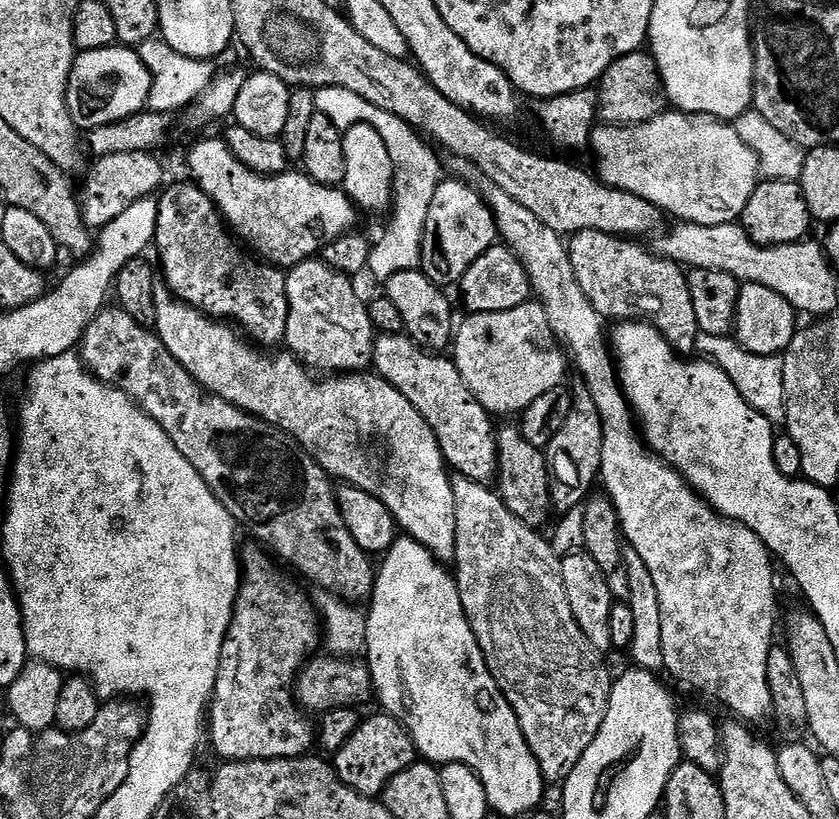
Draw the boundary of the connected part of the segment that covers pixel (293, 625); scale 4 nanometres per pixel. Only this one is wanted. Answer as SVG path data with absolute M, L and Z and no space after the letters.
M255 547L242 552L242 583L222 646L216 689L210 701L210 723L206 728L207 735L208 732L212 735L213 750L224 762L289 760L291 756L307 756L314 748L314 724L307 720L307 715L300 716L302 708L294 699L293 685L300 671L322 648L322 620L314 600L298 585L280 576L277 561L263 547Z

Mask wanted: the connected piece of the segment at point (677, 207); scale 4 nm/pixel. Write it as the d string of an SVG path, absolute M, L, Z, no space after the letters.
M666 110L660 116L654 117L650 122L642 122L641 124L605 124L601 123L592 131L590 141L590 152L596 155L596 168L599 179L617 188L623 192L630 194L638 194L638 198L646 198L646 202L654 202L654 206L658 206L661 212L669 217L677 216L677 221L685 224L701 224L702 226L722 226L723 224L731 224L739 221L740 215L746 210L746 202L750 202L750 194L754 194L758 181L761 179L759 162L756 160L754 150L747 145L746 142L736 133L735 127L728 122L708 122L712 124L703 124L703 119L693 118L691 115L685 114L679 110Z

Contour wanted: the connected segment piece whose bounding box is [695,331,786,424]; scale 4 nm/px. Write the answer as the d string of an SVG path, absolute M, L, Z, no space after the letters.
M699 331L695 342L695 351L713 363L719 365L731 381L738 387L739 393L746 398L752 408L758 410L773 424L783 423L785 416L785 372L784 360L780 356L756 355L746 351L735 337L710 335Z

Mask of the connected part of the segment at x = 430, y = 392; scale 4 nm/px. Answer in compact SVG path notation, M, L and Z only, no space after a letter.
M407 335L375 337L372 350L375 375L381 376L394 390L406 394L406 399L418 409L418 414L430 422L438 446L442 446L444 461L453 473L470 478L479 484L491 485L497 479L500 463L496 447L497 429L492 428L493 417L470 394L470 386L462 382L455 359L425 350L409 340Z

